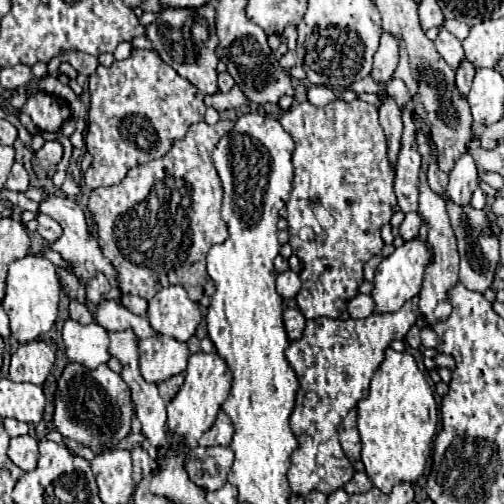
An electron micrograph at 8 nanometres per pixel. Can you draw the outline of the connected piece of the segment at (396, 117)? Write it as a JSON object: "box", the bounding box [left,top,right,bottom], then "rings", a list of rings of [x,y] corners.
{"box":[379,97,403,169],"rings":[[[387,97],[381,105],[379,105],[379,123],[381,127],[385,129],[385,137],[387,137],[387,157],[389,157],[389,163],[391,163],[391,169],[393,165],[397,165],[397,153],[401,149],[401,133],[403,133],[403,123],[401,123],[401,111],[397,107],[397,103]]]}

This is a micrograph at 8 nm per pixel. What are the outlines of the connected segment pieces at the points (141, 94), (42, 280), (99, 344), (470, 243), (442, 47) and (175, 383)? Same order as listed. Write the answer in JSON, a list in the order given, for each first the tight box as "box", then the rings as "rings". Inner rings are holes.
[{"box":[83,49,205,189],"rings":[[[135,49],[129,59],[115,61],[111,67],[99,65],[97,71],[89,77],[89,93],[91,93],[91,103],[89,103],[85,145],[87,151],[93,155],[93,163],[83,175],[87,189],[97,189],[101,185],[115,185],[127,175],[131,167],[163,157],[171,149],[173,141],[185,137],[189,127],[193,123],[199,123],[205,115],[205,103],[203,103],[205,95],[187,79],[179,77],[177,71],[171,69],[167,63],[163,63],[157,53],[143,49]]]},{"box":[3,255,59,343],"rings":[[[27,255],[23,259],[17,259],[9,265],[7,273],[7,291],[3,299],[3,309],[9,315],[11,321],[11,335],[19,343],[35,341],[41,333],[47,333],[57,319],[57,305],[59,305],[59,275],[57,267],[41,257],[41,255]]]},{"box":[63,319,111,369],"rings":[[[67,319],[63,325],[63,343],[69,361],[81,361],[81,365],[85,365],[87,369],[95,369],[97,365],[111,359],[111,355],[107,353],[107,329],[103,329],[95,321],[91,325],[79,325]]]},{"box":[447,201,499,293],"rings":[[[447,201],[447,213],[453,225],[453,231],[457,235],[457,245],[459,245],[459,255],[461,255],[461,271],[459,271],[459,281],[469,289],[469,291],[479,291],[483,293],[485,289],[491,287],[493,277],[495,277],[495,267],[499,263],[499,241],[495,235],[485,237],[483,227],[489,227],[487,215],[483,211],[477,211],[473,207],[459,207]]]},{"box":[435,25,465,69],"rings":[[[439,25],[439,35],[435,39],[435,47],[441,53],[441,57],[447,61],[447,65],[451,65],[453,69],[457,69],[459,61],[465,57],[463,55],[463,47],[461,41],[457,41],[457,37],[453,37],[445,25]]]},{"box":[157,375,183,401],"rings":[[[175,375],[175,377],[169,377],[169,379],[161,381],[157,387],[159,387],[161,397],[165,401],[171,401],[177,395],[177,391],[181,389],[181,385],[183,385],[183,375]]]}]

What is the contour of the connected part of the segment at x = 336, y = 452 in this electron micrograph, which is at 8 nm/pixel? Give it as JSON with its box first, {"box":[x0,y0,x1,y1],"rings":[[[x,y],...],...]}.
{"box":[285,297,419,495],"rings":[[[413,297],[415,307],[411,300],[407,301],[399,311],[395,313],[385,313],[385,315],[369,315],[367,319],[309,319],[303,331],[303,337],[299,341],[293,341],[285,357],[289,365],[293,367],[301,388],[297,393],[297,401],[291,414],[291,431],[295,433],[299,447],[291,453],[291,467],[287,473],[289,485],[293,493],[307,495],[311,491],[321,491],[325,495],[331,495],[337,489],[343,489],[343,485],[353,477],[353,465],[345,457],[341,445],[339,445],[339,425],[345,419],[345,415],[357,405],[357,401],[365,399],[369,395],[369,383],[377,367],[381,365],[385,357],[385,349],[395,341],[395,339],[405,339],[407,331],[415,325],[419,315],[419,297]]]}

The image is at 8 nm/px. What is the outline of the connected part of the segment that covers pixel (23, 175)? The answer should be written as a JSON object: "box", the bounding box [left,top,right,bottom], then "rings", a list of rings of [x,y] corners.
{"box":[5,161,29,191],"rings":[[[19,161],[13,163],[13,169],[7,177],[5,187],[11,191],[25,191],[29,187],[29,175],[27,175],[27,169],[23,163],[19,163]]]}

